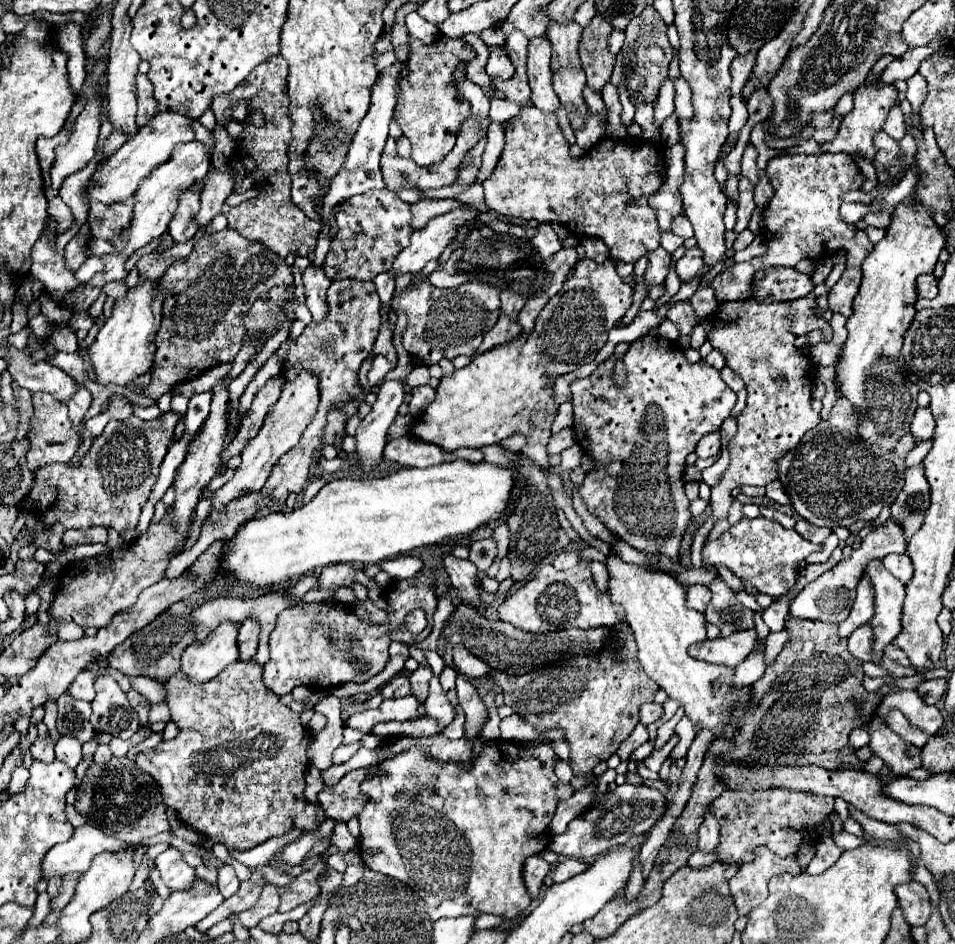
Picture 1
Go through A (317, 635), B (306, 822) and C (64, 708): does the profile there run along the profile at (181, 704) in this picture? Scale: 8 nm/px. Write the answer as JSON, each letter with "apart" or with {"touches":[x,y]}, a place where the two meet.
{"A":{"touches":[266,685]},"B":{"touches":[298,813]},"C":"apart"}

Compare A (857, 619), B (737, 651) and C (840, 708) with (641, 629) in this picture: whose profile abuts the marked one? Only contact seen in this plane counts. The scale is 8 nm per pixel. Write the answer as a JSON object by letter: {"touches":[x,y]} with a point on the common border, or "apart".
{"A":"apart","B":{"touches":[705,660]},"C":{"touches":[740,705]}}

